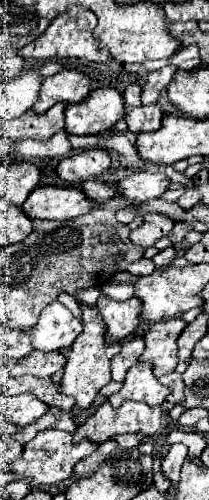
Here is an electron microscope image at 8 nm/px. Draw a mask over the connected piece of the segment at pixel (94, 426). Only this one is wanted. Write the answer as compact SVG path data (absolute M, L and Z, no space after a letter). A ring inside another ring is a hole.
M127 400L121 408L113 408L109 402L97 408L87 422L83 422L73 440L93 440L95 444L103 444L113 436L127 432L141 432L143 436L153 436L161 428L161 408L147 406L141 402Z

